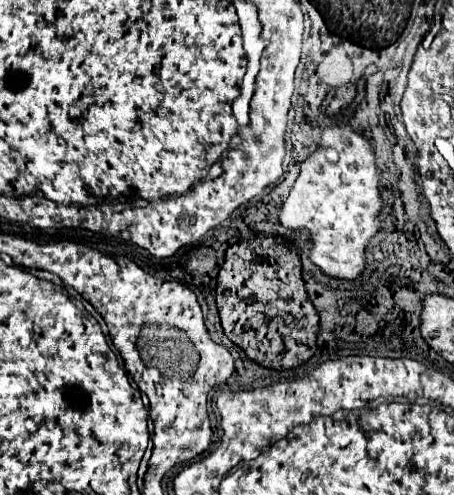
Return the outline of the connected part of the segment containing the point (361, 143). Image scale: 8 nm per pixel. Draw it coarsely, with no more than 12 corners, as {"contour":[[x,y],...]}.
{"contour":[[327,127],[281,207],[327,275],[379,229],[371,143]]}

